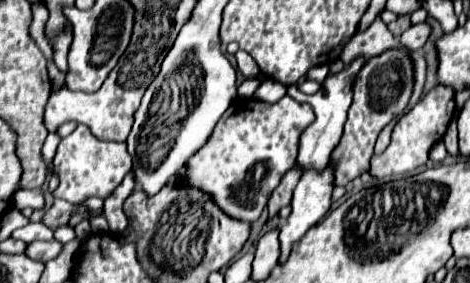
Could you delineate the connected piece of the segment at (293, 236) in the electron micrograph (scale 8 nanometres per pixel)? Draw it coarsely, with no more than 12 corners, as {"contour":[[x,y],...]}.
{"contour":[[333,165],[303,171],[281,227],[281,261],[331,207]]}

